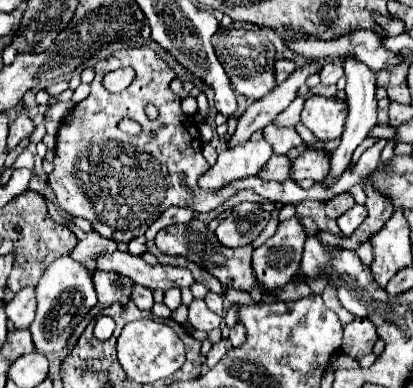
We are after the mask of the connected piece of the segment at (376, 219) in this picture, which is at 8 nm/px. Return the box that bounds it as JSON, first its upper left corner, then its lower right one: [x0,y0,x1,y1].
[343,176,393,248]

